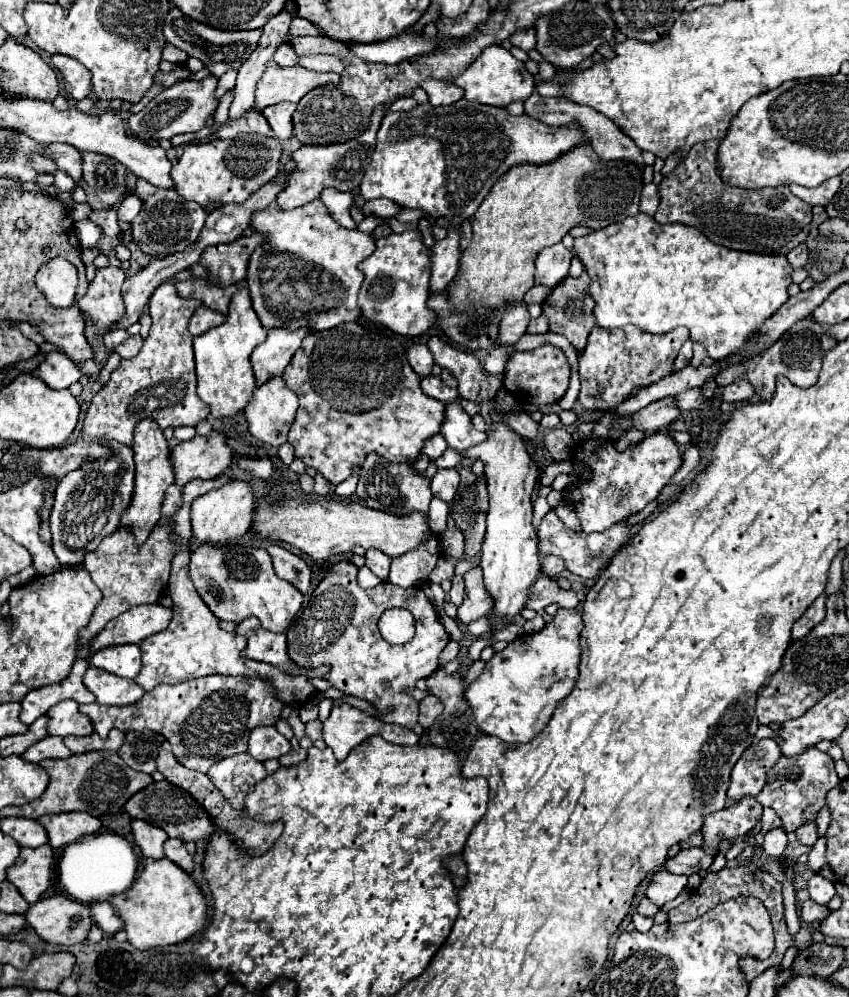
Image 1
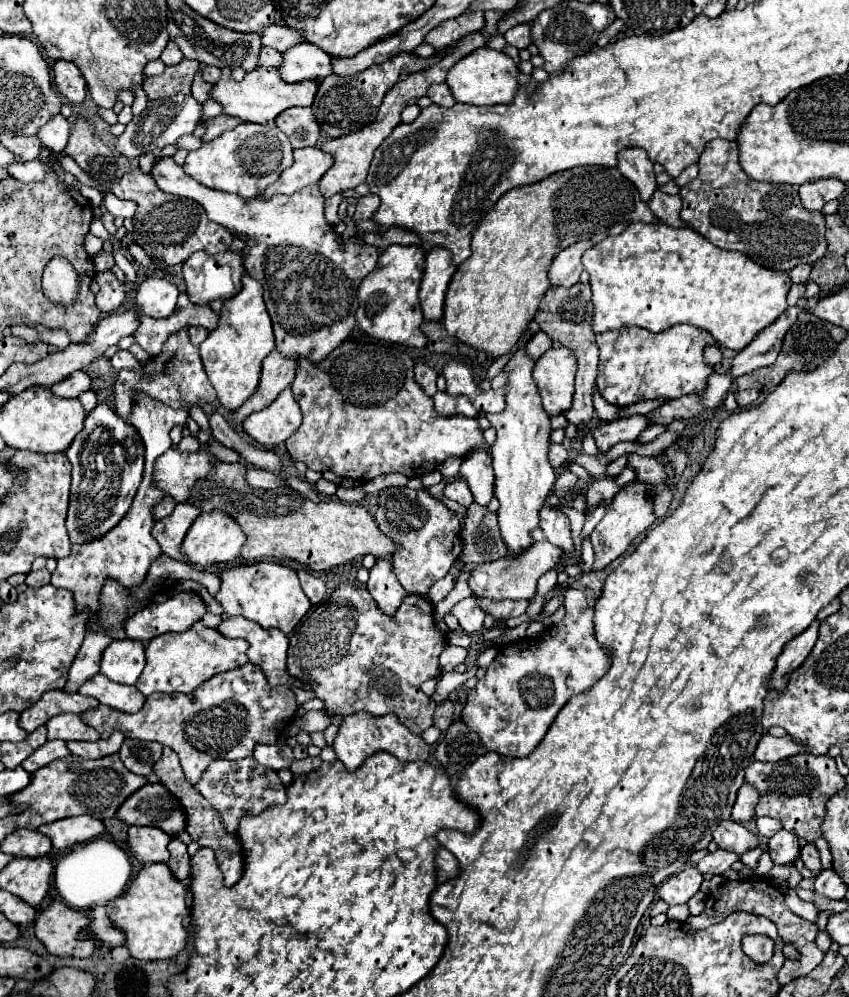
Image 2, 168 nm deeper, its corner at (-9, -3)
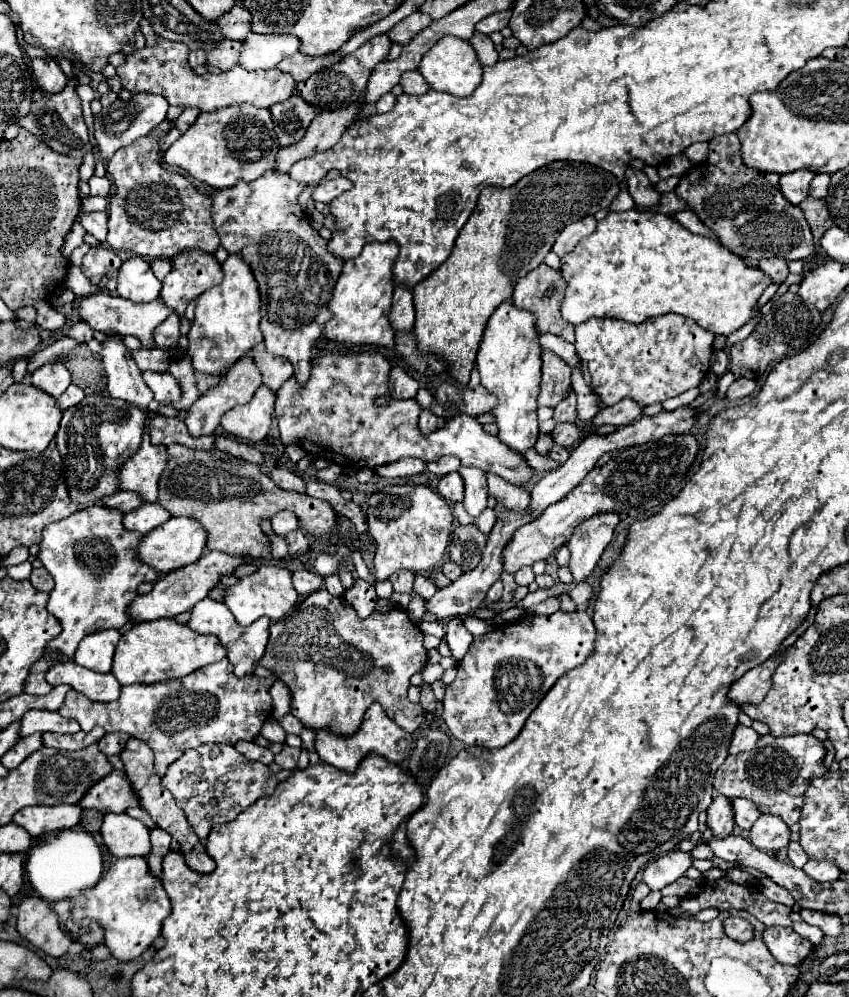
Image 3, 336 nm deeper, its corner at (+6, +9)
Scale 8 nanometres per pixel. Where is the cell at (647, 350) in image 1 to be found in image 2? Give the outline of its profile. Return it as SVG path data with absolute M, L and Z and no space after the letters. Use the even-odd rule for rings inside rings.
M672 325L660 333L648 333L646 329L614 329L596 335L596 343L600 347L600 363L598 363L598 379L596 385L600 395L618 407L626 407L638 401L652 399L676 399L684 395L704 393L708 385L708 377L714 373L714 367L706 363L704 349L708 345L716 345L716 339L694 325Z

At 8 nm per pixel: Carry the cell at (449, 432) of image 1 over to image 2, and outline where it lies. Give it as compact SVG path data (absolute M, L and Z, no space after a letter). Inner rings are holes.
M474 451L462 461L460 475L470 485L470 491L474 495L474 503L488 507L488 503L494 497L492 459L484 451Z

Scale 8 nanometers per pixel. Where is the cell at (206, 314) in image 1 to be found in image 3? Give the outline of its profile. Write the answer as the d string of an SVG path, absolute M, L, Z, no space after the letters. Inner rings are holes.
M169 315L157 329L155 329L155 343L161 349L171 349L173 345L177 345L181 333L179 333L179 317L177 315Z

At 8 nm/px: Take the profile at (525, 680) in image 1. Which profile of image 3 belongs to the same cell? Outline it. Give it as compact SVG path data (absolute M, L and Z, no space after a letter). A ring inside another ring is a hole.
M557 611L553 615L525 615L517 623L501 625L473 639L443 699L441 717L453 737L485 749L511 743L553 683L589 659L595 637L595 625L585 611Z

